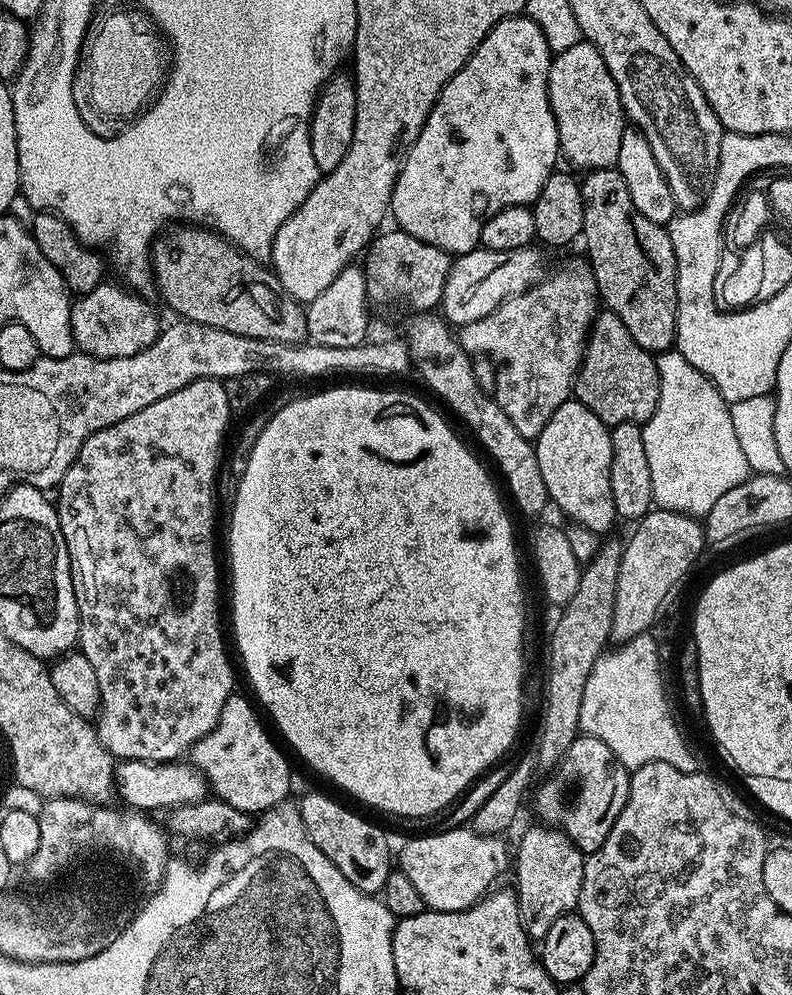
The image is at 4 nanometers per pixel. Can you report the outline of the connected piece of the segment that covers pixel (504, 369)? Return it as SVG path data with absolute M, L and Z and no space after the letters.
M580 260L574 261L561 272L549 271L535 286L511 296L509 300L503 300L498 310L486 314L486 318L478 318L478 322L463 325L458 332L460 345L465 352L473 357L487 356L495 362L494 399L498 406L502 406L502 410L506 410L506 418L514 422L518 434L533 442L542 434L546 422L550 422L554 410L558 410L558 406L562 406L562 402L573 395L576 376L580 373L580 364L584 361L588 347L588 332L602 304L592 266Z

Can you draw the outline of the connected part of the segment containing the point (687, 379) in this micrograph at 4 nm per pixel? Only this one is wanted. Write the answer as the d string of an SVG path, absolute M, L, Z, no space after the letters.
M675 350L659 353L656 356L656 369L660 379L658 406L642 426L642 442L646 442L646 458L650 462L650 478L654 482L654 504L671 512L703 518L708 515L710 506L714 506L714 502L726 494L726 490L734 490L734 486L748 479L748 463L738 446L734 426L730 423L729 404L724 401L722 394L718 394L710 378L694 370L684 355Z

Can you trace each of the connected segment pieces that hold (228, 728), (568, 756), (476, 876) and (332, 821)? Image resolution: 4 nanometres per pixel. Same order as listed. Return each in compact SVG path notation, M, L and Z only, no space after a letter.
M240 694L228 699L226 706L222 706L216 728L190 749L190 763L204 776L215 799L225 800L234 810L263 814L289 799L292 772L287 758L280 753L281 745L268 737L252 709L253 701L249 700Z
M581 734L545 776L548 777L536 792L536 812L544 819L541 821L548 826L558 826L581 852L598 850L598 846L606 842L606 834L610 834L618 814L622 814L622 806L626 806L629 769L614 758L606 742Z
M471 827L444 828L433 836L416 836L398 852L398 871L422 894L425 909L434 912L461 912L473 908L488 895L492 884L510 868L510 848L496 834L474 832Z
M308 792L298 800L300 817L308 831L308 837L342 870L342 878L350 886L373 894L383 893L386 878L394 871L394 856L388 853L388 836L376 824L371 824L364 816L351 812L344 804L323 796L320 792Z

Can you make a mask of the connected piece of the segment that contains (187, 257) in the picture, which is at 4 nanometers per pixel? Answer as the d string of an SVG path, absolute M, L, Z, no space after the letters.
M173 228L153 243L151 270L155 291L176 308L177 317L275 344L302 344L308 340L305 309L299 300L284 293L271 267L246 255L210 228Z

